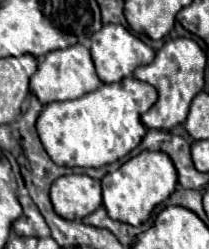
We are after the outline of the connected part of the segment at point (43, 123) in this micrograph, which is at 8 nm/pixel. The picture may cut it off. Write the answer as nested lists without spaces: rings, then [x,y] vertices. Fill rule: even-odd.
[[[125,77],[119,83],[101,85],[79,99],[49,103],[37,119],[37,133],[43,137],[43,147],[57,165],[103,167],[119,161],[141,143],[147,133],[147,127],[141,123],[141,113],[155,101],[155,87],[135,77]]]

